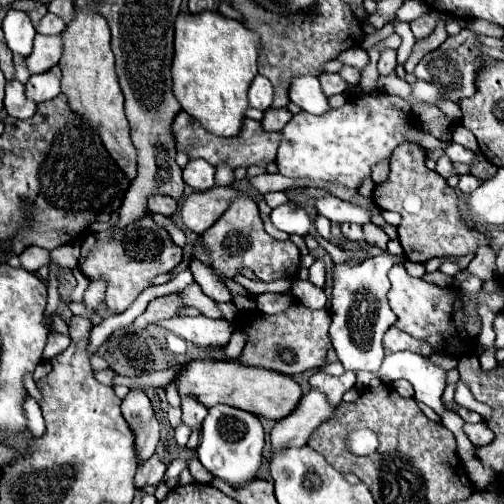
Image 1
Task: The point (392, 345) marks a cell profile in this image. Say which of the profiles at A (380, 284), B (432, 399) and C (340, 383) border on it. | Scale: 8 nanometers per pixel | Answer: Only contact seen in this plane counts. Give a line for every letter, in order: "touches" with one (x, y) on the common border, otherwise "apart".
A: touches (383, 337)
B: touches (407, 350)
C: apart

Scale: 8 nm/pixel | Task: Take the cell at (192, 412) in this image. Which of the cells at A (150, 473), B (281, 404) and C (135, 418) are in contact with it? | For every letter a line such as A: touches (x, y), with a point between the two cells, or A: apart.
A: apart
B: touches (197, 400)
C: apart

